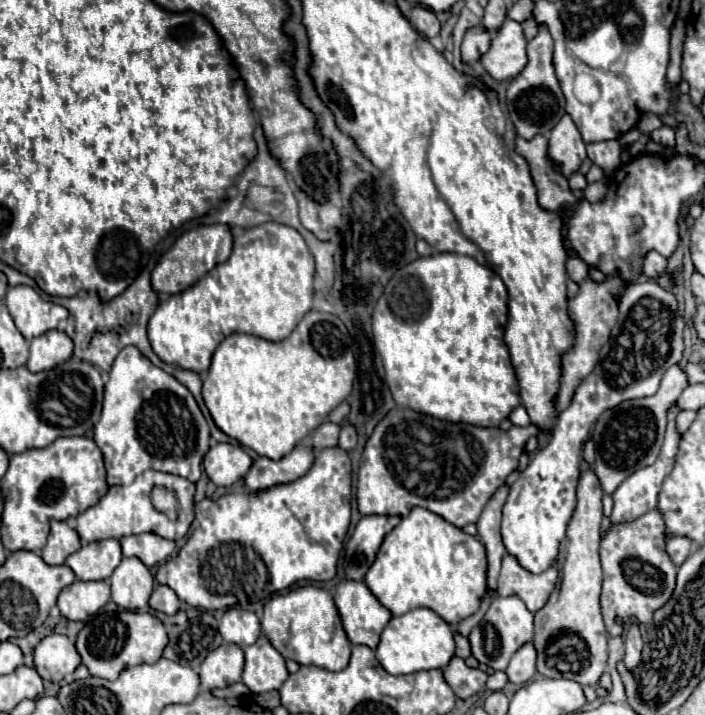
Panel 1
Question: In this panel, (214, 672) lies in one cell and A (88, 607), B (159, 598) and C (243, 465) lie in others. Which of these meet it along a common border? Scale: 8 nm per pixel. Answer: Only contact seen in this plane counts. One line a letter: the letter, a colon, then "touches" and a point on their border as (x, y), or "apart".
A: apart
B: apart
C: apart

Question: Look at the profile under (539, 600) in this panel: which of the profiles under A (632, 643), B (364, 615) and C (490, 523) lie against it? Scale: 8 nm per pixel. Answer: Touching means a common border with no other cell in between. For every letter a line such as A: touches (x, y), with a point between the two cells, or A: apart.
A: apart
B: apart
C: touches (499, 571)

